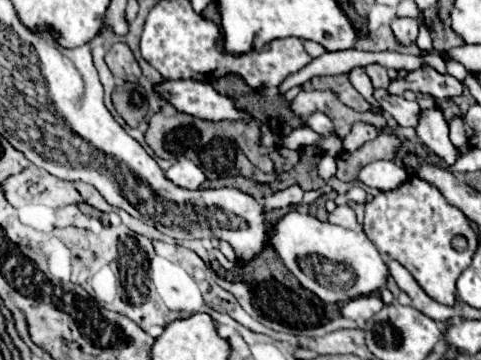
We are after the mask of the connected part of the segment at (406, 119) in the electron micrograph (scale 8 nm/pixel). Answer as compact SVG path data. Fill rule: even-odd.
M375 89L373 97L389 115L397 119L401 127L417 127L421 111L423 111L417 101L407 101L403 97L391 95L387 89Z

